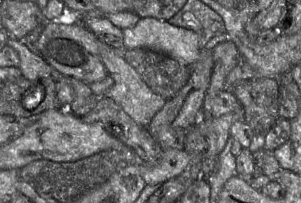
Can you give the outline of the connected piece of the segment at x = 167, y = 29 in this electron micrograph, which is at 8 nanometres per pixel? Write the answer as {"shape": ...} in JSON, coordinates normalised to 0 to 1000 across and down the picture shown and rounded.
{"shape":[[[512,84],[468,89],[445,133],[405,143],[412,241],[485,236],[545,261],[618,325],[664,291],[661,172],[641,148]]]}

